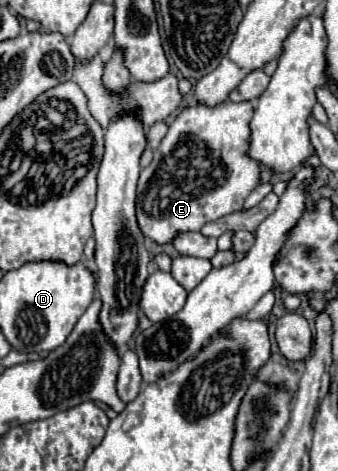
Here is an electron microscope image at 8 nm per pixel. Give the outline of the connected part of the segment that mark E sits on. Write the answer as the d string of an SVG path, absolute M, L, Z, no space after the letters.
M225 100L217 106L195 104L179 112L179 116L171 122L167 136L157 146L153 162L141 170L137 186L137 220L145 236L153 238L157 244L167 244L179 232L201 230L205 222L213 222L243 208L245 198L257 188L261 176L261 164L249 156L251 116L253 104L249 100L239 104Z

